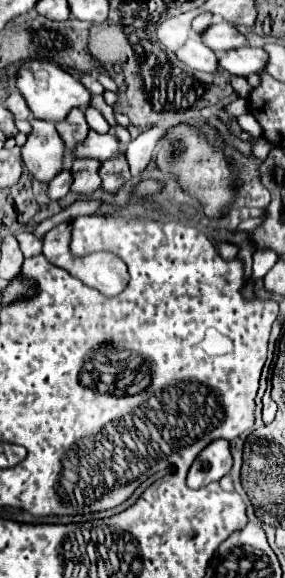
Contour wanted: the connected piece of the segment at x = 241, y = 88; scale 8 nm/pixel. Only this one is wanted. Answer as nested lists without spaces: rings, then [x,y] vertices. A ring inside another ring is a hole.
[[[233,76],[233,78],[231,78],[231,86],[235,88],[237,96],[241,96],[241,98],[249,98],[249,94],[253,92],[253,86],[249,86],[247,78],[239,78],[239,76]]]

